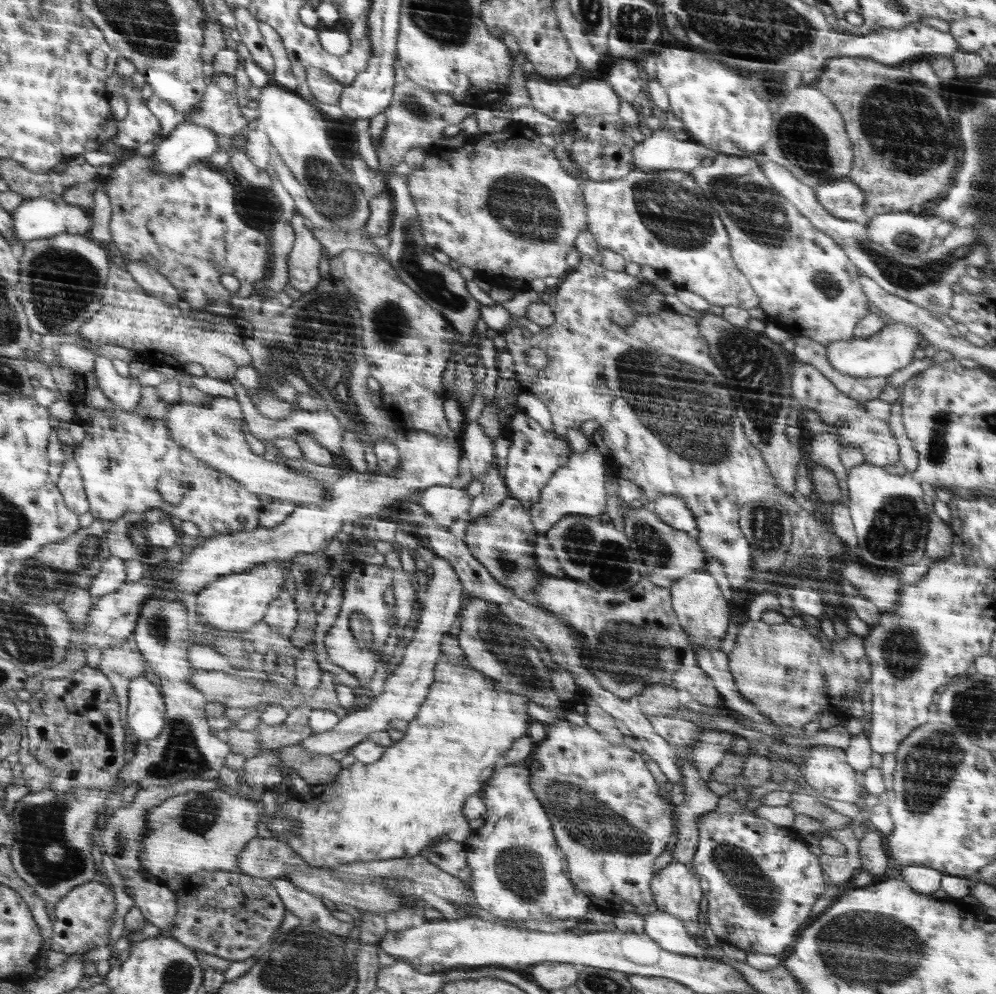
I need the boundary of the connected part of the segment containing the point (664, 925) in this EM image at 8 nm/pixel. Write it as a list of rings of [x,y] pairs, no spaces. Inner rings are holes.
[[[658,910],[644,916],[644,933],[664,950],[696,957],[718,956],[722,958],[721,948],[704,945],[686,932],[680,918]]]

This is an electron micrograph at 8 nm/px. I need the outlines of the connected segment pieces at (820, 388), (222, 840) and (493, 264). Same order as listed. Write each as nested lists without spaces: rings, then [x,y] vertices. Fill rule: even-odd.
[[[792,357],[791,364],[792,396],[797,404],[806,406],[818,413],[820,420],[830,424],[830,434],[840,434],[841,448],[861,448],[864,462],[874,466],[888,466],[899,461],[898,443],[887,420],[876,418],[866,411],[864,404],[842,394],[817,368]]]
[[[221,787],[208,792],[190,791],[167,798],[162,804],[150,808],[146,814],[146,838],[139,842],[140,870],[157,877],[161,882],[168,878],[188,877],[198,871],[230,870],[241,872],[238,857],[249,840],[257,836],[257,825],[265,820],[266,812],[261,799],[248,799],[230,795],[232,788]]]
[[[522,121],[511,122],[506,128],[500,132],[483,133],[482,136],[476,140],[469,140],[462,148],[455,149],[454,147],[437,147],[431,149],[426,155],[424,163],[421,168],[405,169],[407,185],[409,188],[410,197],[414,201],[414,207],[418,211],[418,218],[420,218],[420,225],[422,225],[422,237],[427,247],[433,247],[437,251],[437,255],[446,260],[452,259],[458,265],[466,266],[472,269],[477,278],[481,277],[488,282],[496,279],[509,280],[509,282],[520,281],[523,284],[532,283],[534,278],[558,277],[568,270],[566,266],[566,254],[570,250],[570,246],[574,244],[583,232],[586,232],[589,227],[588,208],[582,202],[582,190],[578,186],[578,182],[568,176],[562,170],[560,160],[554,156],[554,152],[550,147],[544,144],[538,144],[538,140],[534,142],[534,130],[528,128],[528,123]]]

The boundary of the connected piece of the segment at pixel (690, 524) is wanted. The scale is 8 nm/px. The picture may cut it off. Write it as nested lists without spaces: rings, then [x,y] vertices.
[[[664,495],[652,502],[651,507],[666,524],[694,534],[697,522],[684,500],[676,495]]]

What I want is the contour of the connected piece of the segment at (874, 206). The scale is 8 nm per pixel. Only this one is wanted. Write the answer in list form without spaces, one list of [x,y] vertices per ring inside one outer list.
[[[866,58],[828,60],[826,70],[820,74],[816,86],[840,110],[844,119],[845,131],[854,150],[853,164],[846,177],[864,193],[865,216],[874,218],[886,212],[908,210],[910,206],[940,198],[940,192],[952,186],[952,174],[958,172],[964,162],[964,146],[957,126],[958,120],[950,119],[948,114],[948,95],[938,96],[928,90],[925,84],[920,84],[920,81],[908,72],[908,68],[886,66]]]

